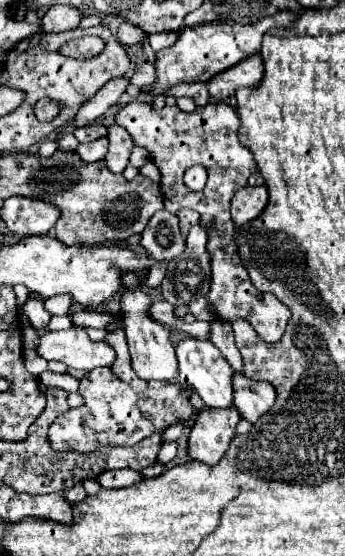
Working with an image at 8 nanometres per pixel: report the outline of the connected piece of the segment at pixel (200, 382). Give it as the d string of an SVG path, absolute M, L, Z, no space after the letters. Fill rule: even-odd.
M187 338L187 340L181 340L175 346L175 350L177 350L177 360L179 360L179 370L181 370L179 382L195 386L197 394L203 398L203 402L207 406L217 406L217 408L231 406L233 394L235 394L235 388L231 384L233 368L229 368L227 360L221 356L221 352L215 348L215 344Z

